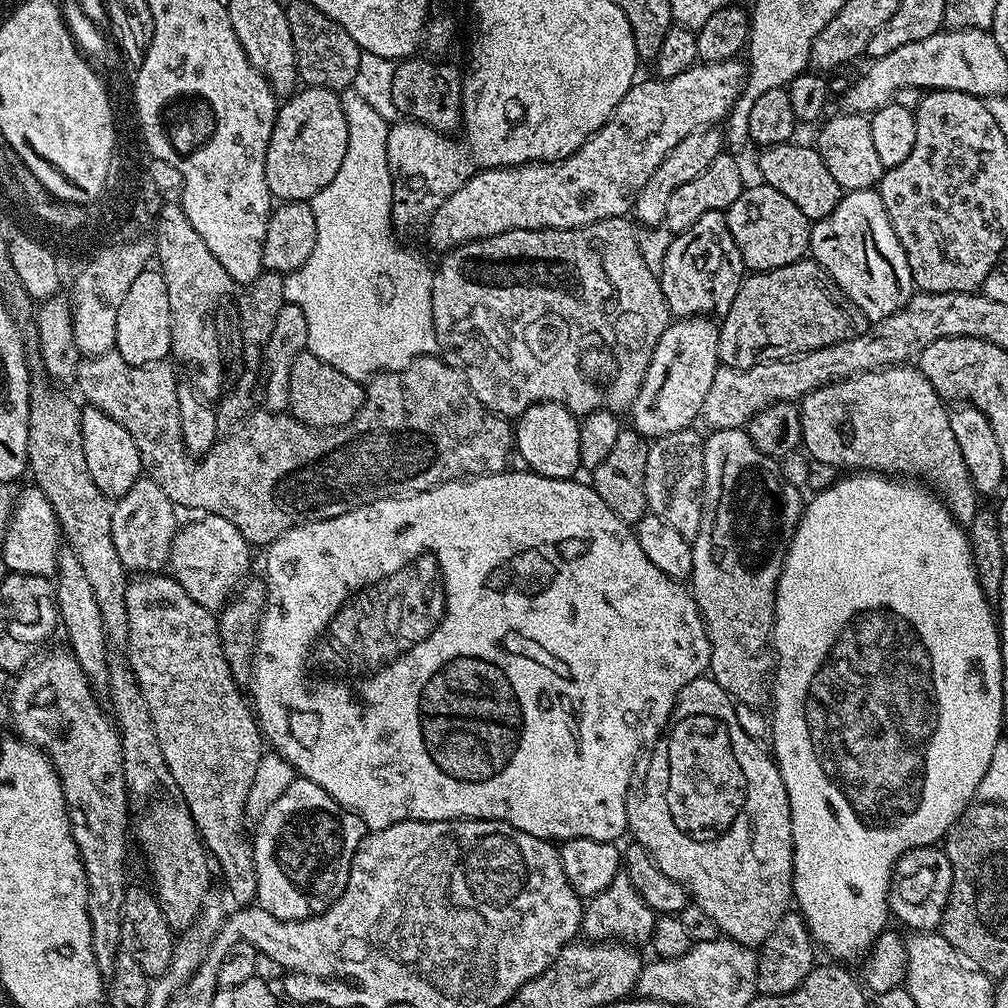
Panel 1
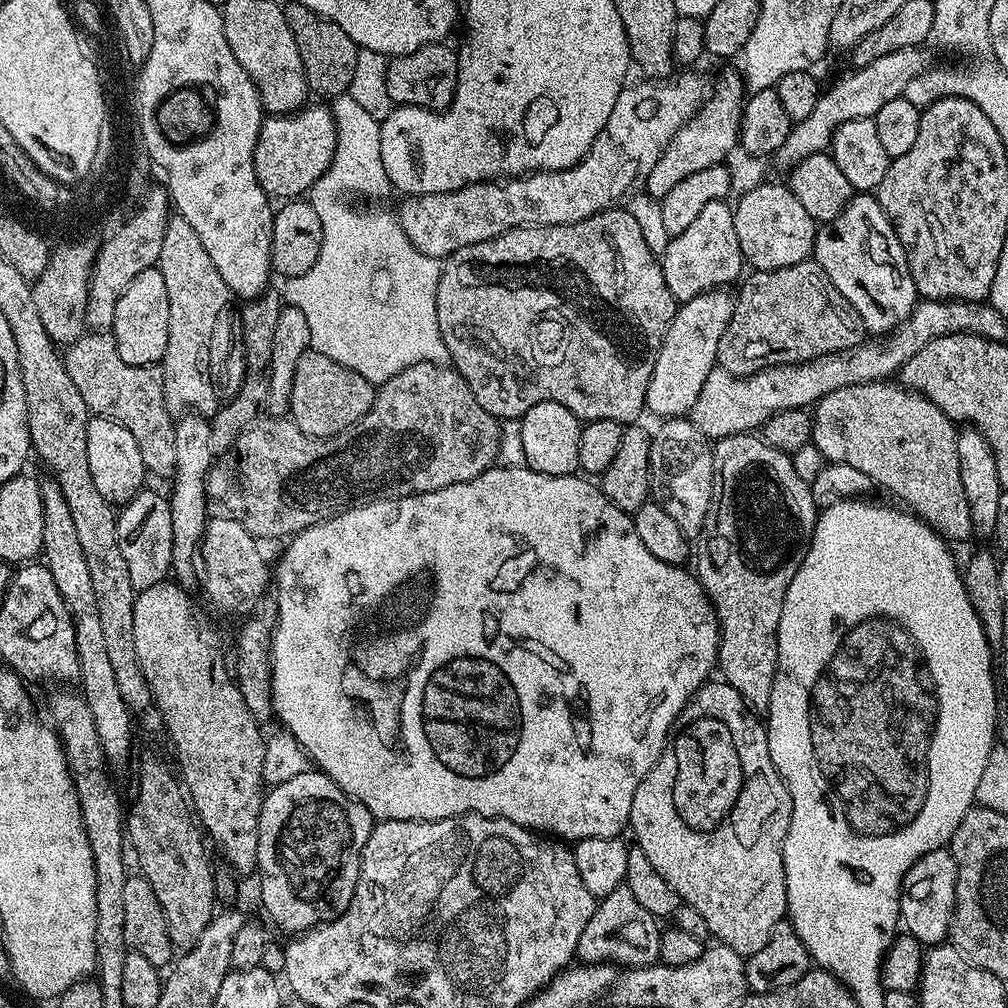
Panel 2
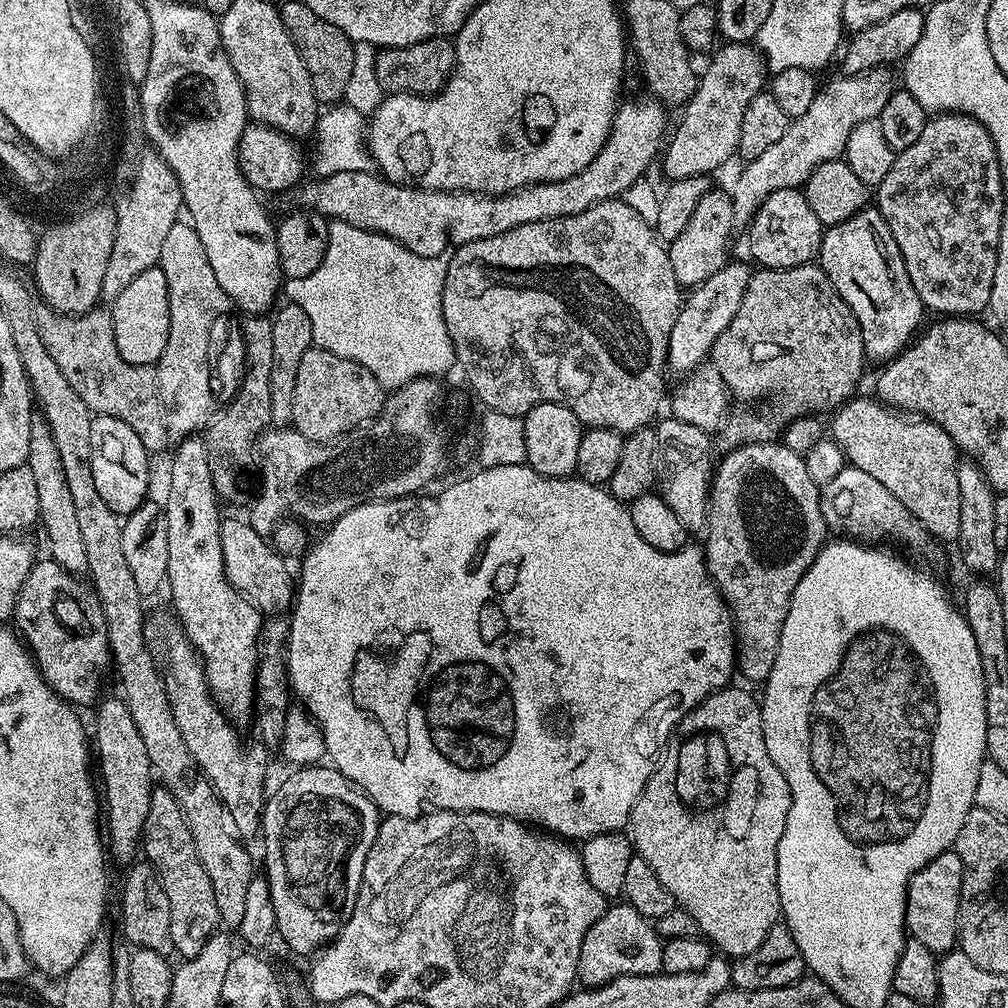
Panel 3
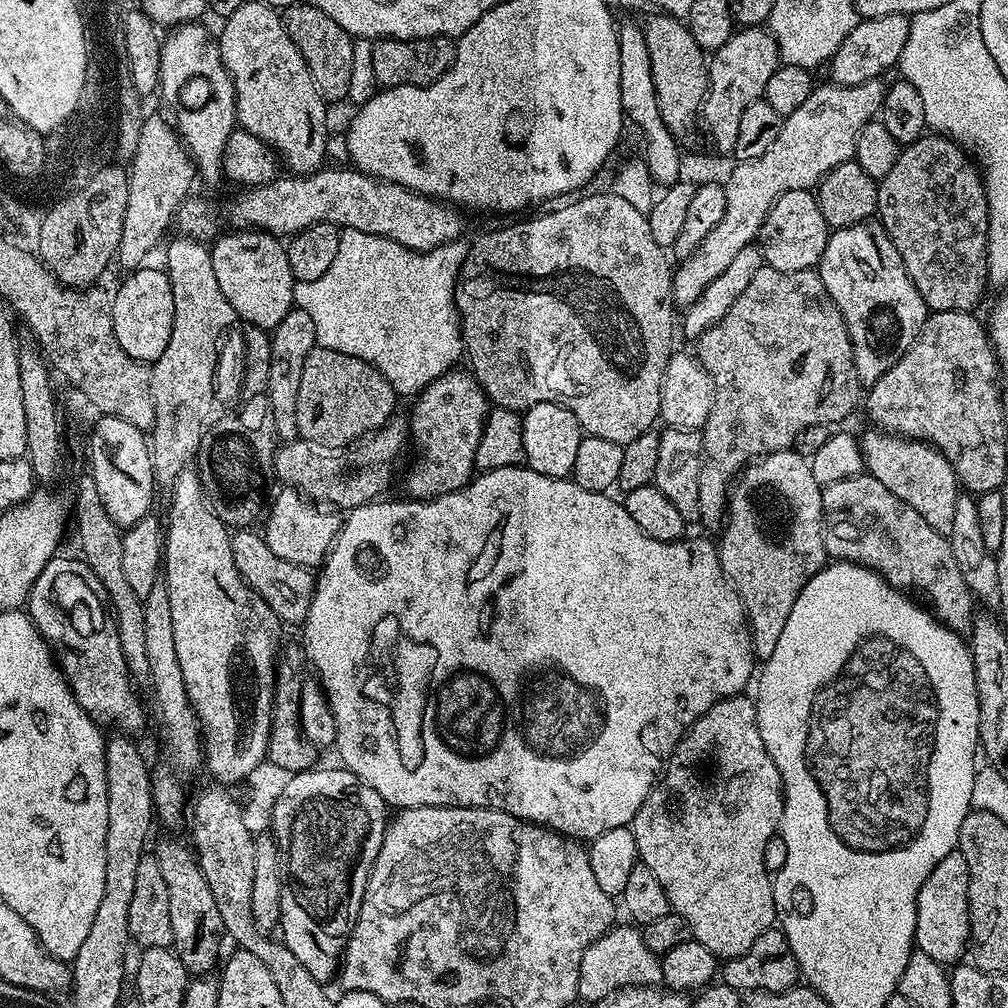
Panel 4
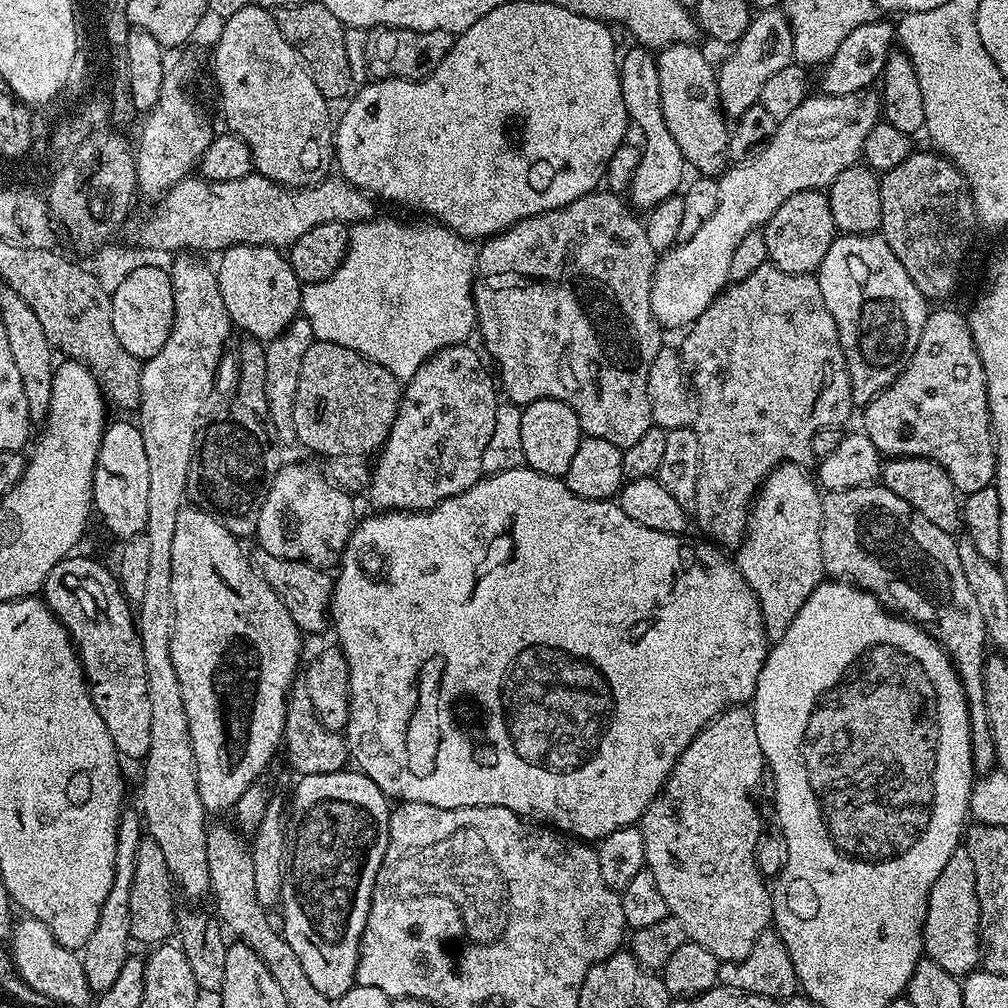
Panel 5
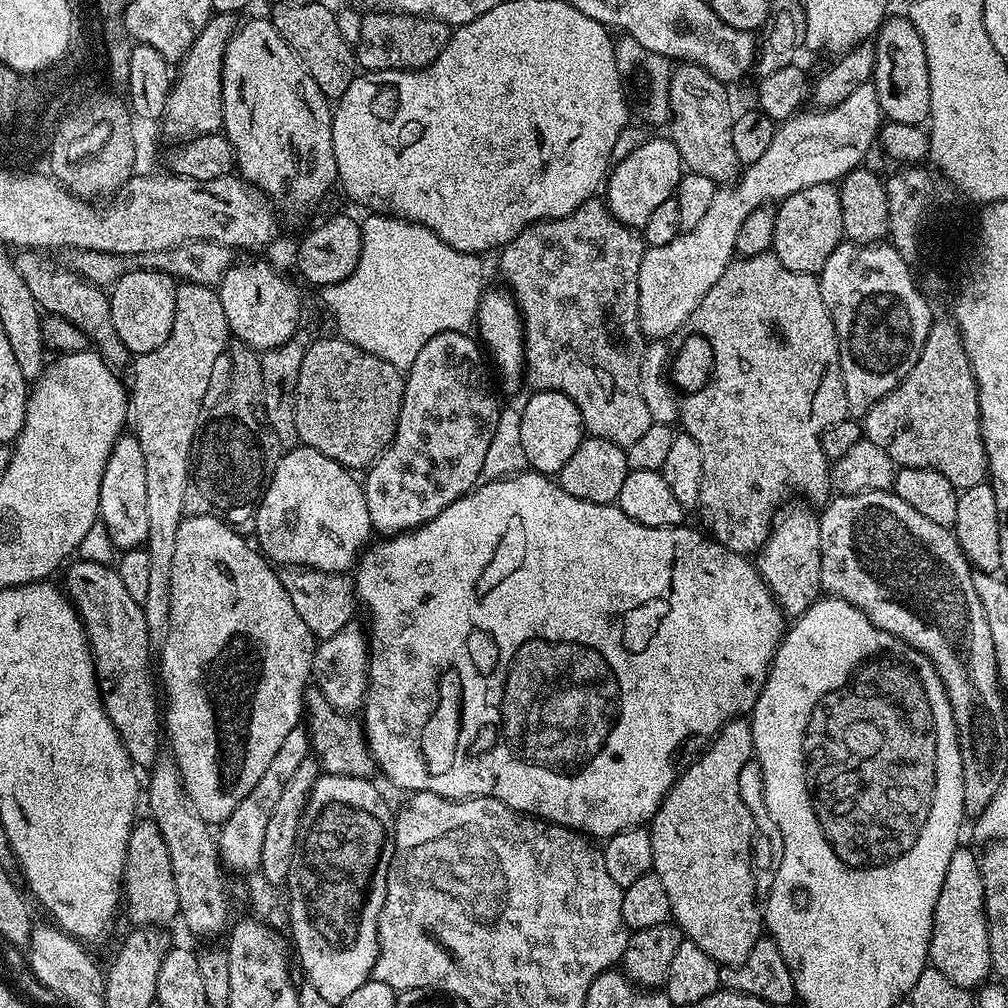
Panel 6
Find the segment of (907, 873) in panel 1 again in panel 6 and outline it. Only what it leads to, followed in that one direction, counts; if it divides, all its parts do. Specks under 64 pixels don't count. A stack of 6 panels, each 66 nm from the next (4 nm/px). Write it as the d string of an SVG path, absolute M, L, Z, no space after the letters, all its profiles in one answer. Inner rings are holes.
M967 846L956 848L950 854L946 882L942 882L942 894L938 894L938 906L934 906L928 958L931 967L946 974L950 982L969 990L979 989L993 975L980 857Z

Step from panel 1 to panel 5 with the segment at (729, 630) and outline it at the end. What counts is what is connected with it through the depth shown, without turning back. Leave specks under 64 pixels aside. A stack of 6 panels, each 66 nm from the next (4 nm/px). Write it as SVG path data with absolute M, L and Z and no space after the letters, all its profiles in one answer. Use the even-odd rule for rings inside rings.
M785 462L764 479L759 492L756 493L751 509L748 513L748 530L744 539L735 549L734 563L742 578L750 586L750 590L758 598L762 610L764 632L769 641L782 639L790 622L802 610L802 606L810 598L812 591L825 583L826 573L822 562L821 539L819 537L822 526L822 492L817 481L804 473L801 465Z

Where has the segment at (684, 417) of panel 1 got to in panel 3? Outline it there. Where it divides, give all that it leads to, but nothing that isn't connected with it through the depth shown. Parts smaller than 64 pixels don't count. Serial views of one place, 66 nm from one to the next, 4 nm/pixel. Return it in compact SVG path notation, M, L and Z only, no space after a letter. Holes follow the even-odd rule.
M729 262L724 264L718 274L706 278L706 282L697 284L687 293L686 303L674 322L674 330L670 330L667 367L671 371L673 368L679 374L687 374L709 359L714 342L720 337L722 330L730 326L734 314L738 314L738 306L742 306L742 298L746 294L746 286L752 273L751 267Z

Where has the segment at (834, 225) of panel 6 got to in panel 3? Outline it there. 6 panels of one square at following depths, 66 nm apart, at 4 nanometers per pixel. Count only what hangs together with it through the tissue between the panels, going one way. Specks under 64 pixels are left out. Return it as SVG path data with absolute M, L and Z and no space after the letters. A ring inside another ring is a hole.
M779 188L774 190L762 202L760 209L752 215L747 225L748 252L757 260L757 265L765 268L797 268L803 264L813 263L819 257L820 243L824 237L825 225L818 222L818 214L810 210L810 202L806 202L803 191L800 188Z

